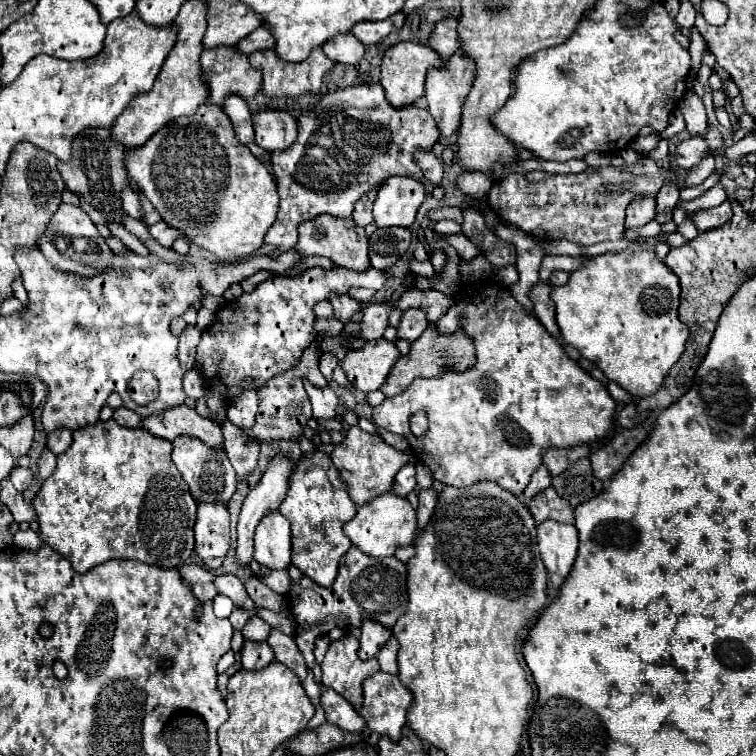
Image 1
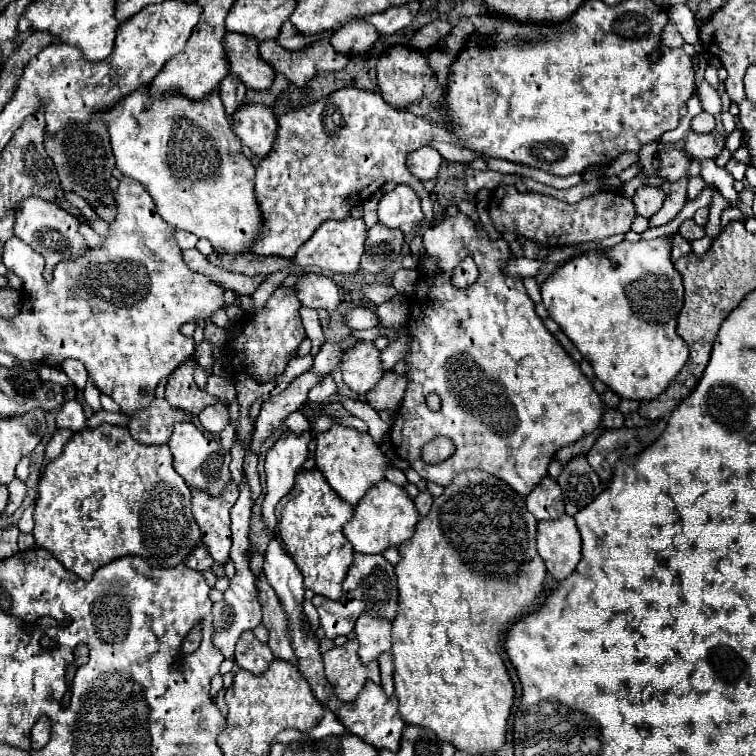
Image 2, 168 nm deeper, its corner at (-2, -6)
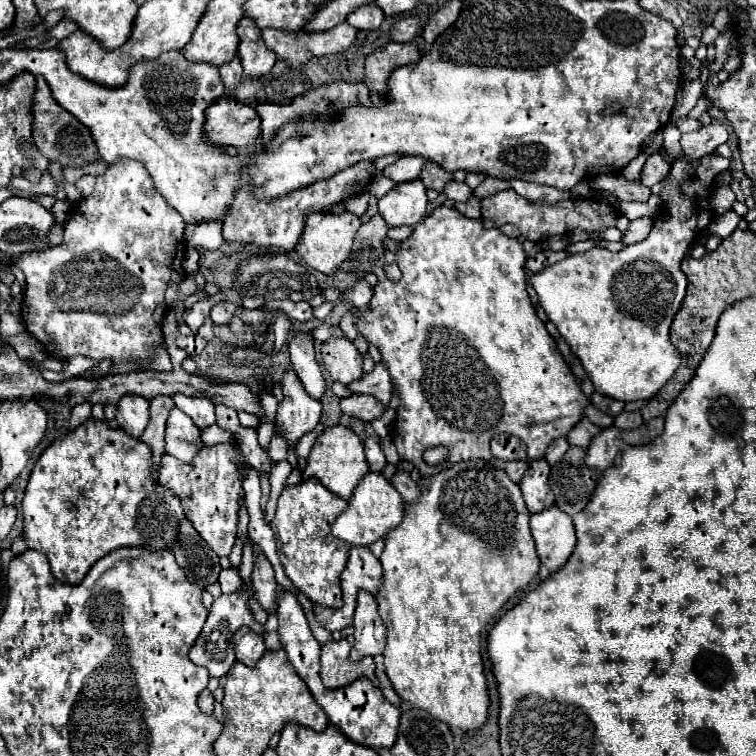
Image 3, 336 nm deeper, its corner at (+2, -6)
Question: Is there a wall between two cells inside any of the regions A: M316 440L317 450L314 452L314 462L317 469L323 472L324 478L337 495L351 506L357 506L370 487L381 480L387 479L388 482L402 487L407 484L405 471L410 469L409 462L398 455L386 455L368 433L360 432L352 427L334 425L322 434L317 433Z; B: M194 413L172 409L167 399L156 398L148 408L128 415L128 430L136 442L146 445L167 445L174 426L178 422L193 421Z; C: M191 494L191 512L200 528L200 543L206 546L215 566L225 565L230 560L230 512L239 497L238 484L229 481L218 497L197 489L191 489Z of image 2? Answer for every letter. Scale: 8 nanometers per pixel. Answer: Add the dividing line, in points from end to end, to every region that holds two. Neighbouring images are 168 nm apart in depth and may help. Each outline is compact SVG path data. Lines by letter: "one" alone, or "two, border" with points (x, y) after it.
A: two, border (404, 472), (400, 468), (389, 466), (384, 472), (385, 478)
B: one
C: one

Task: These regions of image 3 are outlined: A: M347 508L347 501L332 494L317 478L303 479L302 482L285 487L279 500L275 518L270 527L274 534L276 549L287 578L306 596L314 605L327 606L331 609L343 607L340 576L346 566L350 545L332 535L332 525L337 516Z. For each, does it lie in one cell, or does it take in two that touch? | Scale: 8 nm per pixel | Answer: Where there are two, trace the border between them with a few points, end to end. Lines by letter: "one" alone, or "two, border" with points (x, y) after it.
A: one

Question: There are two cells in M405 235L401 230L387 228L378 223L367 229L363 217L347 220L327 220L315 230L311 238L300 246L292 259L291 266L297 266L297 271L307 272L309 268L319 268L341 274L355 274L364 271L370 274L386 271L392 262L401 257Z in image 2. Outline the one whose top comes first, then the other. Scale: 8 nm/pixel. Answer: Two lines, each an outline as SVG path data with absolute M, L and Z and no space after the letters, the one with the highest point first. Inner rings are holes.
M349 217L347 220L327 220L315 230L311 238L300 246L292 259L291 266L297 266L297 271L307 272L309 268L319 268L329 272L341 274L355 274L360 271L361 258L364 253L365 239L367 239L367 225L362 218Z
M381 223L368 228L360 271L370 274L386 271L392 262L401 257L404 240L401 230L387 228Z

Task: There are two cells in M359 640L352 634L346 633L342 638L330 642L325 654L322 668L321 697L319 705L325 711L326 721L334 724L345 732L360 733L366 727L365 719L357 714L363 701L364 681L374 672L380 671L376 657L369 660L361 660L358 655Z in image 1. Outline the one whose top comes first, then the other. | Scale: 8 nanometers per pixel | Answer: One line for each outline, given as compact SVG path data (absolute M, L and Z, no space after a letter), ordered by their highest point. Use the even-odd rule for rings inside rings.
M346 633L342 638L330 642L322 668L322 685L331 688L360 710L363 701L364 681L374 672L380 671L376 657L361 660L358 655L359 640Z
M321 684L321 709L325 711L326 721L345 732L360 733L366 727L365 719L343 696Z

